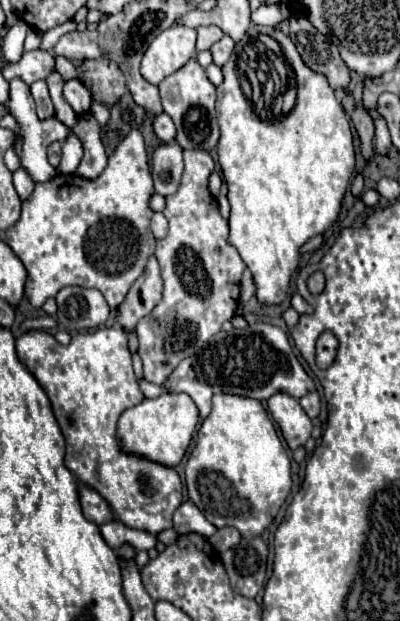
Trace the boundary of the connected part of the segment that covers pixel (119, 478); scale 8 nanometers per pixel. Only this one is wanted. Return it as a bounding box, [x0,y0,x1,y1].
[16,328,182,534]

